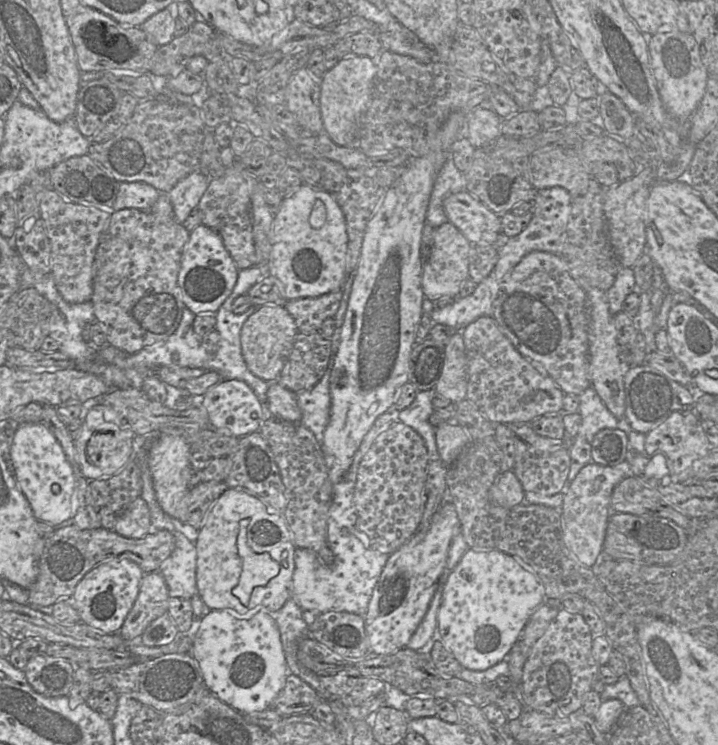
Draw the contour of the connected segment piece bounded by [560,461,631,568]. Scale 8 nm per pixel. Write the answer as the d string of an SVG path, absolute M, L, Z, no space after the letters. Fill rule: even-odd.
M595 462L585 465L570 482L565 484L560 513L564 540L576 559L586 567L593 567L597 557L603 551L603 542L609 516L611 514L610 499L614 487L629 475L628 462L616 466L603 466Z

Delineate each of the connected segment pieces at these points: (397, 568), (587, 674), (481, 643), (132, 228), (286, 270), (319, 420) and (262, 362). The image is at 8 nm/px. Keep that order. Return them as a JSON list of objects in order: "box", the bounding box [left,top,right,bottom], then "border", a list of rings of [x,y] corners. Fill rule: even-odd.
[{"box":[364,501,460,654],"border":[[[445,501],[427,529],[418,531],[389,555],[364,615],[372,653],[393,654],[407,646],[428,610],[457,531],[460,531],[460,521],[455,506]]]},{"box":[520,609,599,717],"border":[[[559,609],[557,616],[549,624],[544,634],[534,643],[523,666],[520,689],[523,703],[531,710],[549,716],[566,717],[581,710],[584,696],[592,690],[592,680],[599,671],[599,665],[592,655],[593,634],[581,614]]]},{"box":[436,548,545,670],"border":[[[469,548],[444,586],[436,638],[463,668],[486,670],[506,659],[529,617],[545,599],[541,579],[520,557],[493,548]]]},{"box":[91,208,189,354],"border":[[[123,208],[112,211],[96,252],[94,292],[91,299],[95,322],[104,326],[110,345],[133,354],[146,346],[168,338],[178,327],[183,309],[186,307],[178,285],[178,274],[189,233],[175,219],[160,218],[150,210]]]},{"box":[267,184,347,300],"border":[[[302,184],[294,193],[283,198],[273,218],[267,273],[282,283],[288,300],[319,297],[342,290],[347,277],[347,253],[345,217],[327,191]],[[317,200],[325,206],[326,219],[320,228],[313,228],[309,223],[309,215]]]},{"box":[297,368,331,443],"border":[[[330,368],[320,381],[310,390],[301,390],[297,395],[297,403],[302,417],[300,424],[308,428],[319,443],[330,420],[331,397],[329,389]]]},{"box":[241,304,298,383],"border":[[[277,304],[259,306],[247,318],[241,330],[242,356],[249,370],[268,383],[277,381],[298,335],[294,318],[283,306]]]}]

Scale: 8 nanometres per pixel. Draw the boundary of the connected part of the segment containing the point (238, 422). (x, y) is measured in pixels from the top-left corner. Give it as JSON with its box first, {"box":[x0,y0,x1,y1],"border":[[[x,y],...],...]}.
{"box":[200,379,267,438],"border":[[[222,379],[204,394],[200,405],[206,409],[214,429],[239,438],[259,431],[267,417],[265,404],[245,381],[239,379]]]}

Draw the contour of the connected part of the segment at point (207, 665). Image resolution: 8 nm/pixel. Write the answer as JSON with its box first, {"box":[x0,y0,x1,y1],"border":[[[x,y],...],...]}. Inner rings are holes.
{"box":[191,609,292,714],"border":[[[225,609],[210,610],[200,619],[200,626],[193,638],[191,655],[197,661],[204,684],[221,701],[243,714],[261,712],[285,687],[286,677],[292,674],[286,663],[279,628],[269,612],[249,609],[250,619],[237,619]]]}

